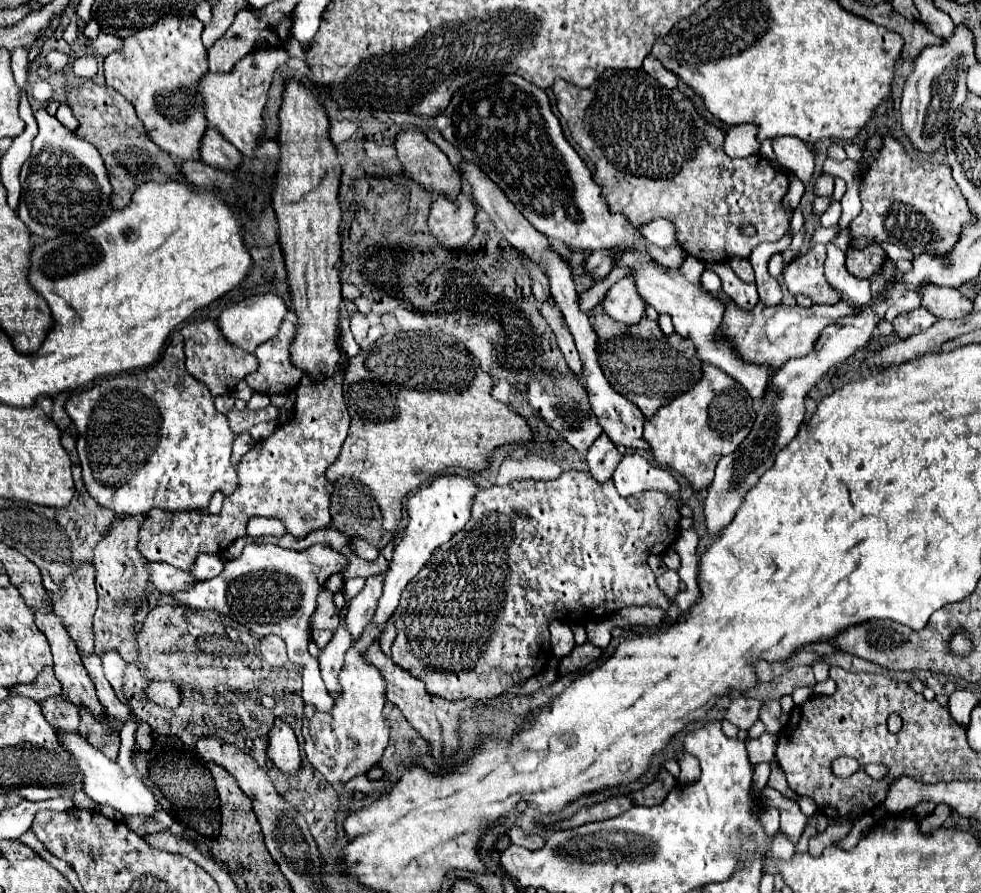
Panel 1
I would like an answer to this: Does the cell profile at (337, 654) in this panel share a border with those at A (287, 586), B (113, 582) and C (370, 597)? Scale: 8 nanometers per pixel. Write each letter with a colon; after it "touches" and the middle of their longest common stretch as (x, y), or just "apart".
A: touches (322, 678)
B: apart
C: touches (346, 631)

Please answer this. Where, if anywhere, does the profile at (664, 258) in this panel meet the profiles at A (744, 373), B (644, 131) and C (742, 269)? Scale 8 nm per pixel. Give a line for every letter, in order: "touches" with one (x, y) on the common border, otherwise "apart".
A: touches (660, 262)
B: touches (683, 249)
C: apart

